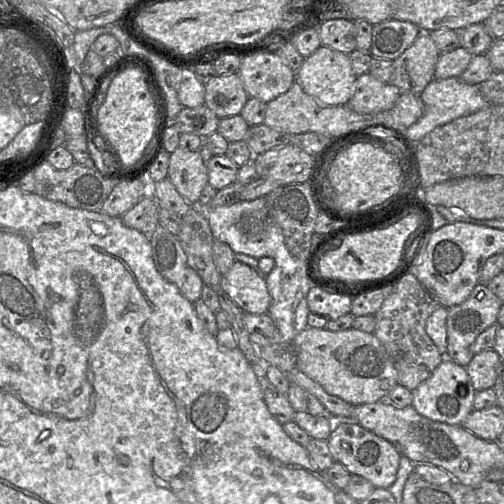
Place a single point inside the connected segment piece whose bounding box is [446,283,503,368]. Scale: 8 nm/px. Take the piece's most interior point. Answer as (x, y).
(465, 321)

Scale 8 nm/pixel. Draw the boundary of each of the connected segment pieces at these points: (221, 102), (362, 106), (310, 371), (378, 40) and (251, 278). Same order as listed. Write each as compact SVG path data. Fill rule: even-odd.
M238 73L216 75L205 84L205 105L219 118L240 115L249 96Z
M367 72L357 77L346 105L362 114L379 113L392 108L400 95L395 85L381 82Z
M308 326L295 336L292 346L296 354L296 367L300 371L319 383L329 394L354 406L387 400L389 392L399 384L394 363L374 333L354 328L330 331L326 328Z
M393 18L373 25L370 54L379 59L395 60L422 33L421 29L409 21Z
M235 260L222 275L222 289L244 312L267 313L271 296L265 278L261 278L249 265Z

